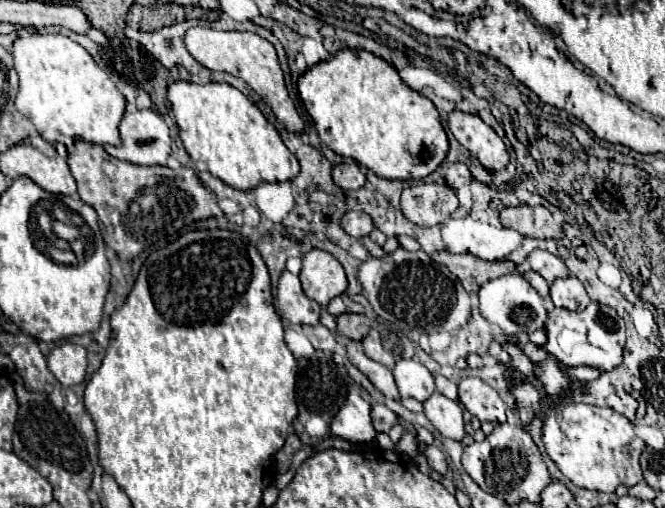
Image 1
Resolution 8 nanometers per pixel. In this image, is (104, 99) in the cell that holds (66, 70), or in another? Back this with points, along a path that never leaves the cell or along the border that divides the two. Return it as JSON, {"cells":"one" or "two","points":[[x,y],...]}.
{"cells":"one","points":[[90,99]]}

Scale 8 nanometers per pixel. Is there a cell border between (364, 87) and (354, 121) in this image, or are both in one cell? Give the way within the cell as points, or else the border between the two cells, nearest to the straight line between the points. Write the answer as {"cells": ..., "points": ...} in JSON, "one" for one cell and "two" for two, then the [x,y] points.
{"cells":"one","points":[[362,95]]}

